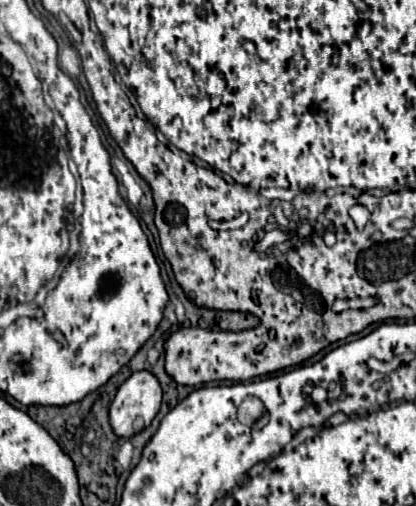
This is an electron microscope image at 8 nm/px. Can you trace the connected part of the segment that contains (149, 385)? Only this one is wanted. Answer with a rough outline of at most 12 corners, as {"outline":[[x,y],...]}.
{"outline":[[153,372],[131,374],[109,422],[119,438],[147,428],[161,408]]}

